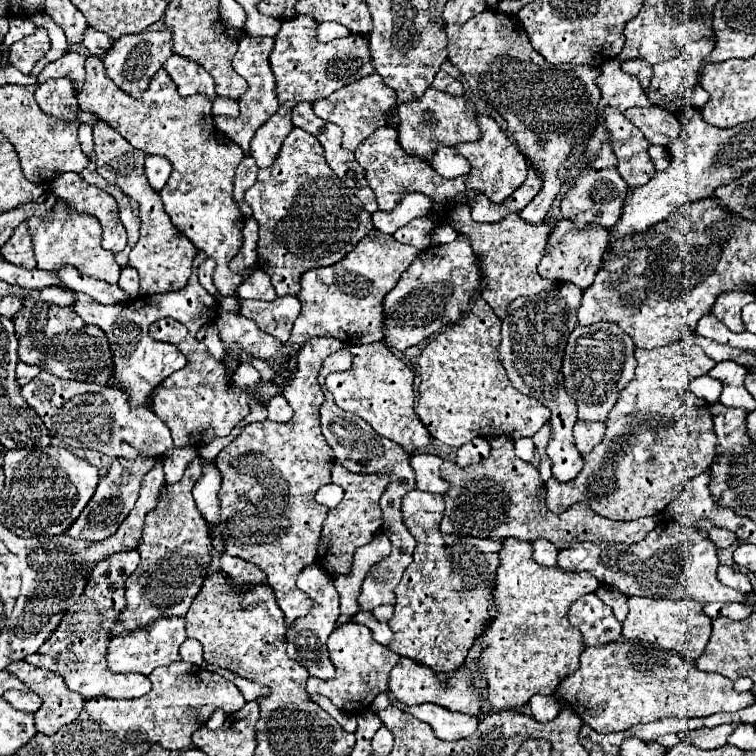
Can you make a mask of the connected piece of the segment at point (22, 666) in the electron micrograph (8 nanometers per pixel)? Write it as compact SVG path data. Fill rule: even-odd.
M16 661L8 667L12 673L16 673L20 677L20 681L32 691L36 693L40 699L42 699L42 707L34 713L34 723L36 723L36 731L42 733L42 735L54 735L60 727L72 723L80 711L84 709L84 703L86 699L80 695L80 693L72 693L66 685L64 685L64 679L58 677L56 673L50 673L46 669L38 669L26 661Z

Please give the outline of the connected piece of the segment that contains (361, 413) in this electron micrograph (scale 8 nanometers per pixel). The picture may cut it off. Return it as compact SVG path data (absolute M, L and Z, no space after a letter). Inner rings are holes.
M384 343L354 345L350 351L354 369L326 377L326 389L334 395L336 405L368 421L380 437L400 443L408 453L426 447L430 433L414 413L414 373L400 359L396 359Z

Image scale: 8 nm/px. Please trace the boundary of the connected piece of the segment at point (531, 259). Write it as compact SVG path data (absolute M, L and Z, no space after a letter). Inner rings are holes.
M458 205L456 211L452 211L450 225L456 229L456 233L466 235L472 241L472 247L478 255L480 277L484 283L480 295L482 299L486 299L486 303L494 309L498 317L504 317L506 307L520 295L536 295L560 287L562 281L544 279L538 275L538 263L540 255L544 255L544 243L556 227L554 219L542 223L528 223L520 217L520 213L510 213L504 221L498 223L476 223L470 217L470 207Z

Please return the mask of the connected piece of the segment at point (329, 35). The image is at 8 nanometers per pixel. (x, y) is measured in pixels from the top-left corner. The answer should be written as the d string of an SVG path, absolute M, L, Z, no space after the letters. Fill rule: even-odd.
M324 21L318 25L318 35L316 39L320 43L328 43L332 39L338 39L338 37L348 37L350 31L344 27L344 25L338 25L338 23L332 23L332 21Z

